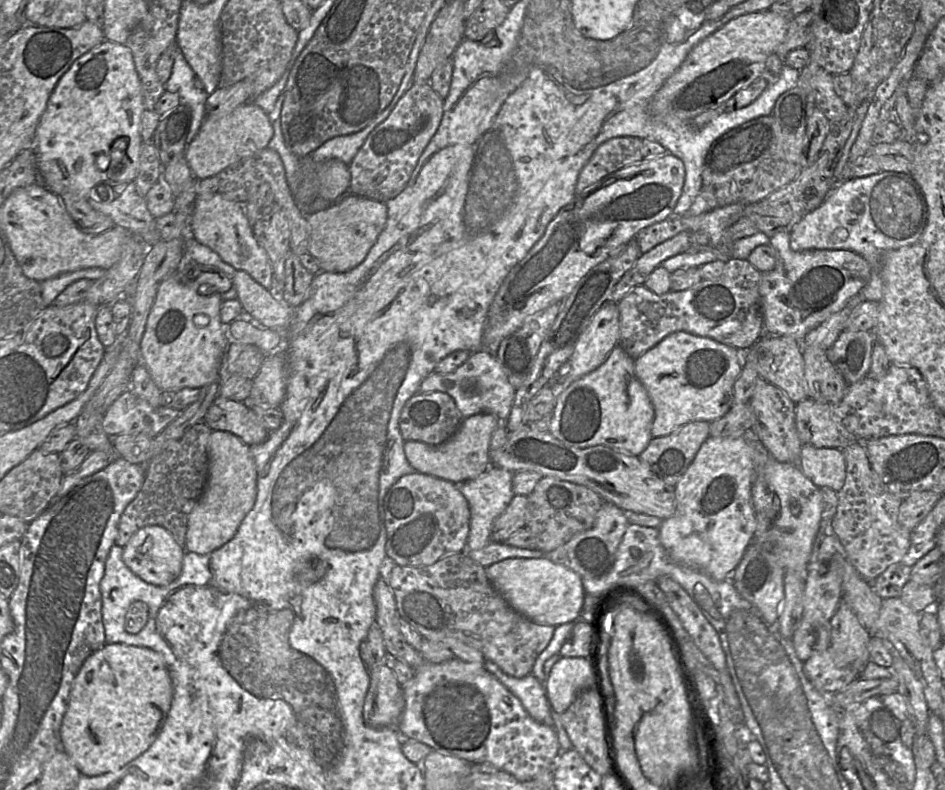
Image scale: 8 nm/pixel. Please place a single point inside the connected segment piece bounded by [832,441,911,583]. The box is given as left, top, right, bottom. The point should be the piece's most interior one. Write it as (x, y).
(866, 523)

